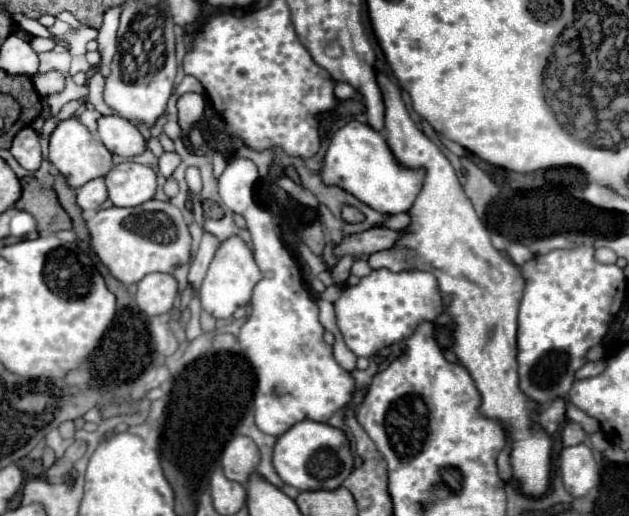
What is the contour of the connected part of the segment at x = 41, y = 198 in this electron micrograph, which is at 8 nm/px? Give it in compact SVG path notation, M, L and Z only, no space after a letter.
M24 177L22 189L22 199L16 203L16 207L28 211L38 221L38 229L48 229L54 233L72 229L72 221L58 203L56 191L52 187L40 183L36 177Z

